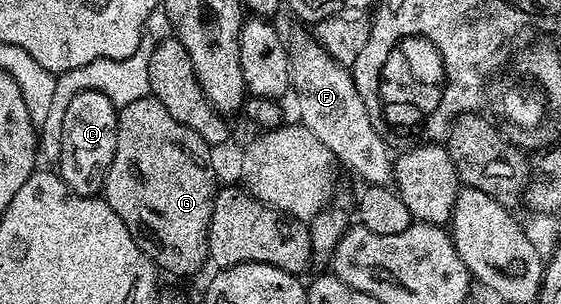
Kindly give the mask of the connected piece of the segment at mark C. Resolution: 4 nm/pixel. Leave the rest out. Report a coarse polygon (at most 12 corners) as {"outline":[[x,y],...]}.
{"outline":[[79,92],[62,121],[57,173],[98,196],[117,149],[119,111]]}

